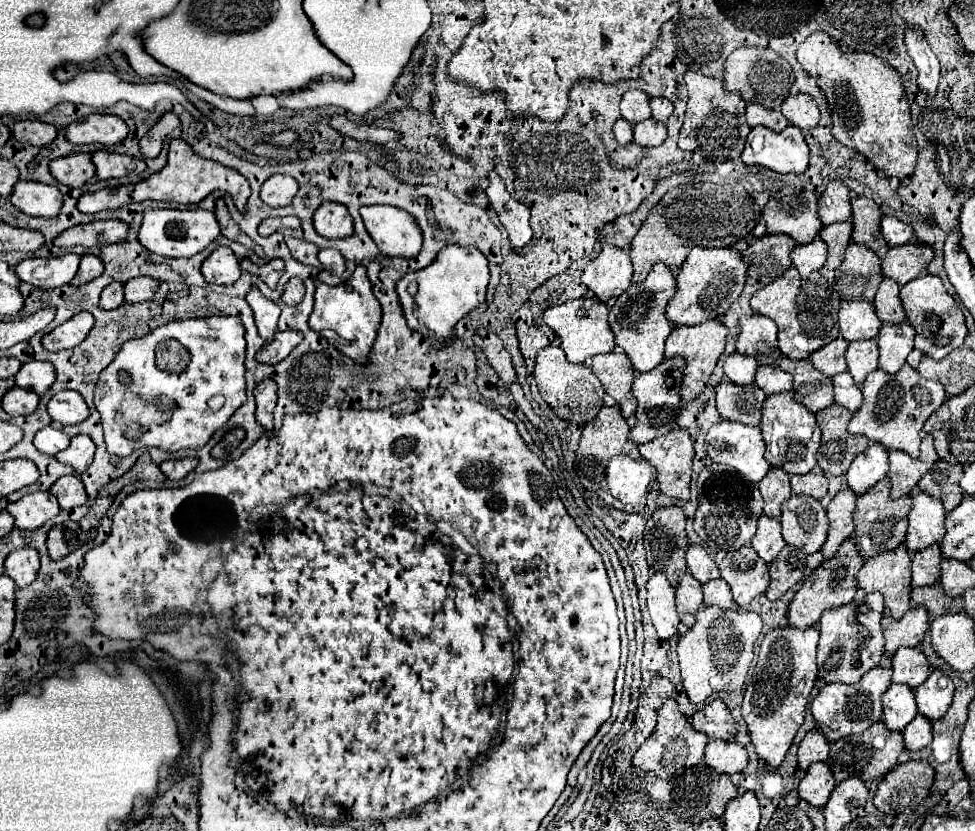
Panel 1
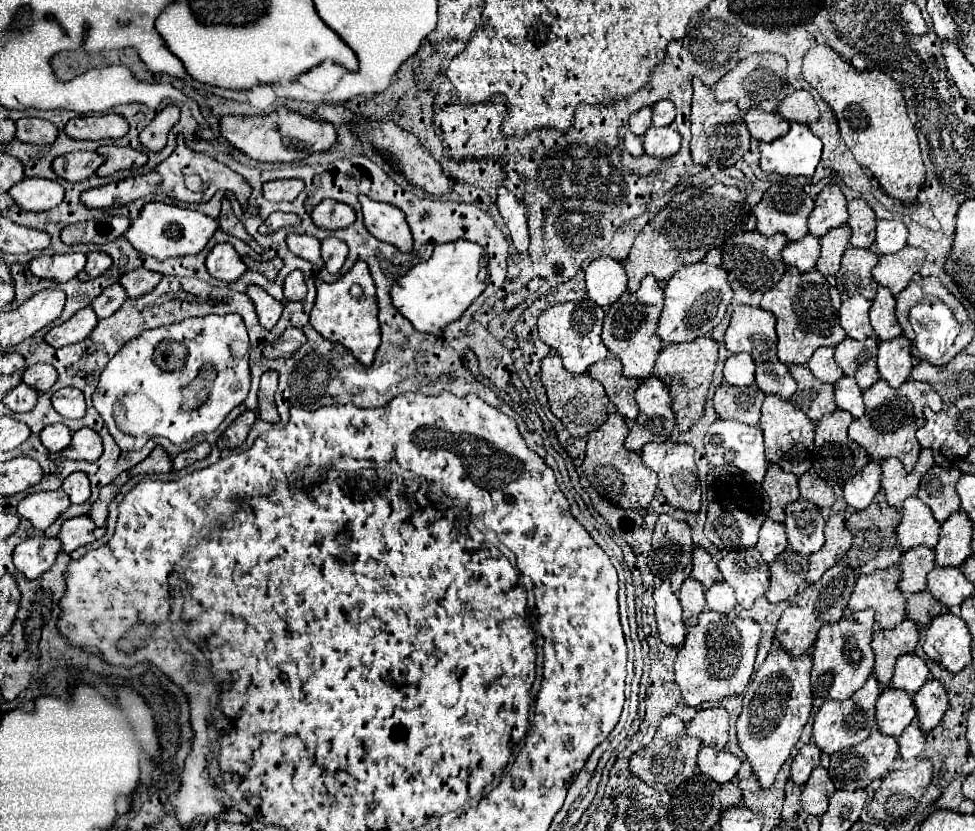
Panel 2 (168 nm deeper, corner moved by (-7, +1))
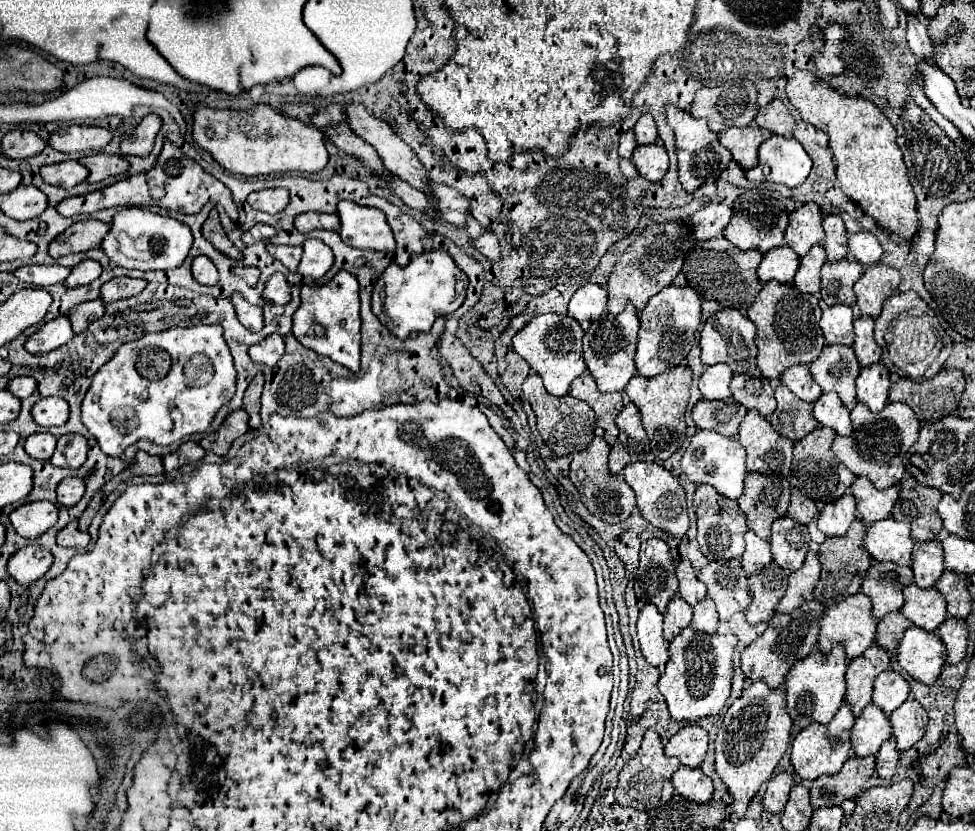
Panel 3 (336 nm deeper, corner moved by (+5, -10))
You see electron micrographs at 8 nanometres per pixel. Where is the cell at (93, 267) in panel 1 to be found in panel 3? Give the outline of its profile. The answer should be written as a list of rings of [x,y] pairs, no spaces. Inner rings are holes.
[[[82,260],[80,264],[76,264],[70,272],[70,276],[64,280],[64,284],[68,288],[74,288],[74,286],[84,286],[84,284],[90,284],[92,280],[96,280],[98,276],[102,274],[102,266],[96,262],[96,260]]]

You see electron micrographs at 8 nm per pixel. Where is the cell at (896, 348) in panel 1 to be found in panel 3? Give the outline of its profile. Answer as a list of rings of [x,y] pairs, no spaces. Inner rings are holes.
[[[878,362],[876,366],[860,370],[860,376],[856,380],[856,400],[860,404],[866,404],[872,412],[880,412],[888,402],[888,388],[888,370],[882,362]]]

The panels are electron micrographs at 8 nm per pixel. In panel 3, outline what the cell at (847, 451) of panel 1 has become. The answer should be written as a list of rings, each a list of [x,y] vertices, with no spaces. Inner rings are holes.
[[[822,426],[822,428],[816,428],[814,434],[808,434],[804,440],[794,444],[792,486],[818,504],[828,504],[828,502],[834,502],[836,498],[844,496],[846,490],[850,488],[850,484],[854,482],[854,476],[848,472],[848,468],[844,468],[844,466],[840,466],[840,462],[836,462],[836,456],[830,450],[834,436],[836,436],[834,430],[828,430]]]

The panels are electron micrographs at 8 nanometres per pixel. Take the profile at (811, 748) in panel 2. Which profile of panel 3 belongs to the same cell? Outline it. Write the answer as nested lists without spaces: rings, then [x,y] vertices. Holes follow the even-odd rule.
[[[788,772],[776,774],[768,782],[768,790],[766,790],[764,800],[762,800],[764,810],[770,812],[770,814],[780,814],[784,810],[784,806],[786,806],[786,800],[788,800],[788,794],[790,794],[792,784],[794,784],[792,774],[788,774]]]

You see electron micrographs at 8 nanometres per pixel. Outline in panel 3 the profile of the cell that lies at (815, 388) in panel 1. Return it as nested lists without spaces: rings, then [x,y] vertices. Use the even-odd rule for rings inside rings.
[[[780,384],[774,392],[774,398],[778,402],[772,416],[768,416],[768,422],[772,428],[786,436],[792,442],[802,440],[806,434],[814,432],[820,424],[812,416],[812,404],[800,402],[784,384]]]

